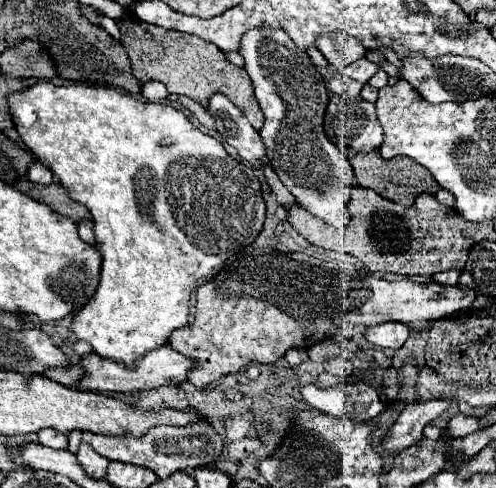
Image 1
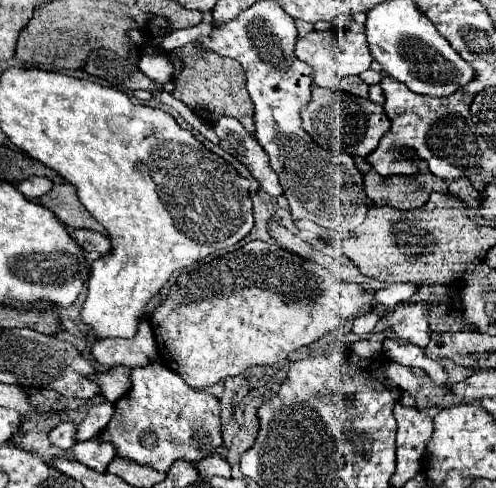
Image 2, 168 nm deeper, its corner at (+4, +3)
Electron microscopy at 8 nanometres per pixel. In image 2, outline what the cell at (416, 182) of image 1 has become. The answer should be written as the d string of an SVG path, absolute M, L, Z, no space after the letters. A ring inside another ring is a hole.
M374 169L364 175L364 189L366 195L378 207L394 207L394 209L418 209L422 207L430 193L428 193L428 177L430 177L430 193L446 193L446 183L428 171L416 175L394 175L390 179L380 177Z

